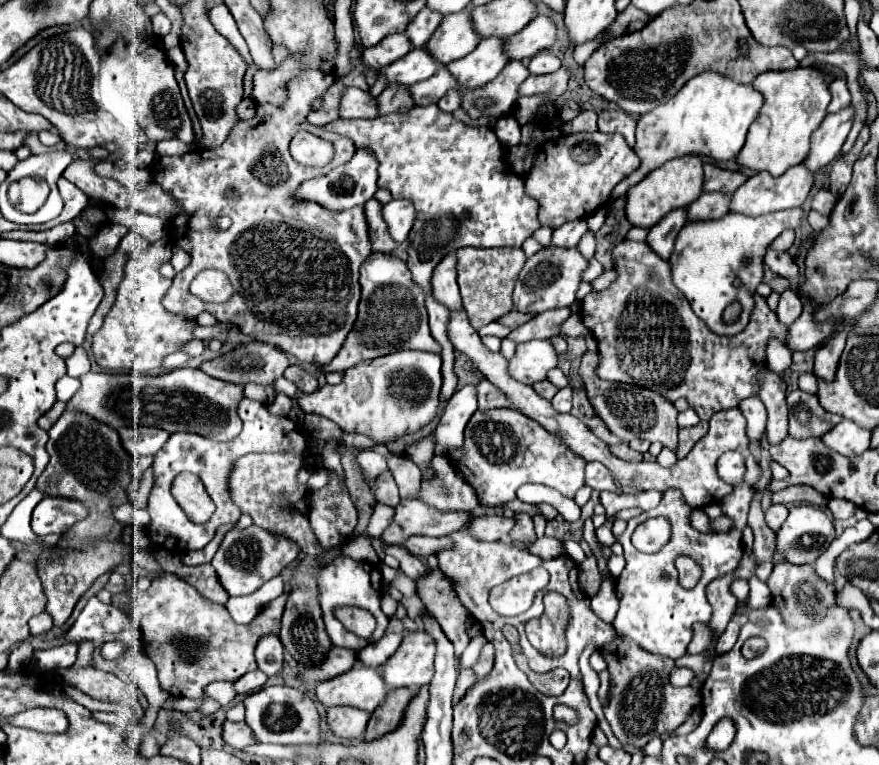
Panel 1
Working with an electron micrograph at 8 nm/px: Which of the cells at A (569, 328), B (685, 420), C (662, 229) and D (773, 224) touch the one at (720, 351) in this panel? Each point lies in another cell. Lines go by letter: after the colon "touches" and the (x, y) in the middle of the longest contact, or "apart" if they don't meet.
A: touches (582, 322)
B: touches (695, 411)
C: touches (655, 252)
D: touches (699, 316)

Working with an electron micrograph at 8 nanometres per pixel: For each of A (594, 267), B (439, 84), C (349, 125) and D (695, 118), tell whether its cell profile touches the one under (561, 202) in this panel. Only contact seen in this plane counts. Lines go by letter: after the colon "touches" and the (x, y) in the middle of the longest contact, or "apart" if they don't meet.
A: apart
B: apart
C: touches (533, 198)
D: touches (619, 182)

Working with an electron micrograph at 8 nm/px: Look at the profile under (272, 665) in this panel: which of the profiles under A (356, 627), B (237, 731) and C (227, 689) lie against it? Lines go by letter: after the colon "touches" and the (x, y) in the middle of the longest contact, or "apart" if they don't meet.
A: apart
B: apart
C: apart

